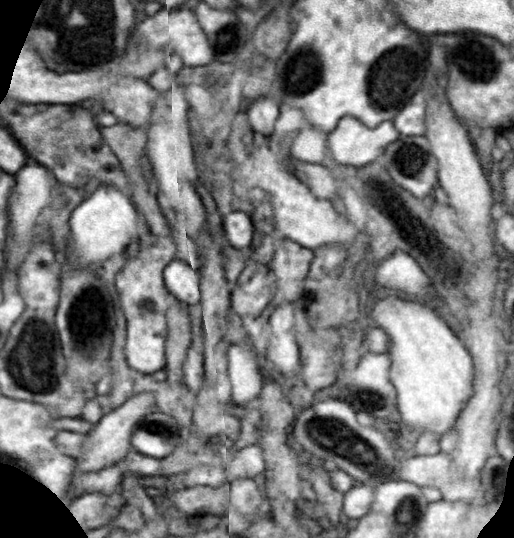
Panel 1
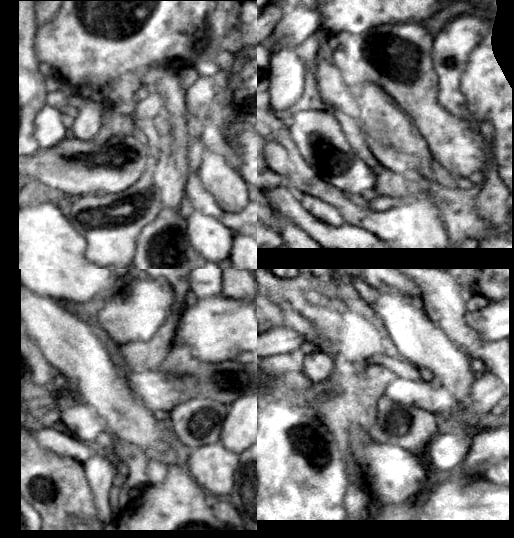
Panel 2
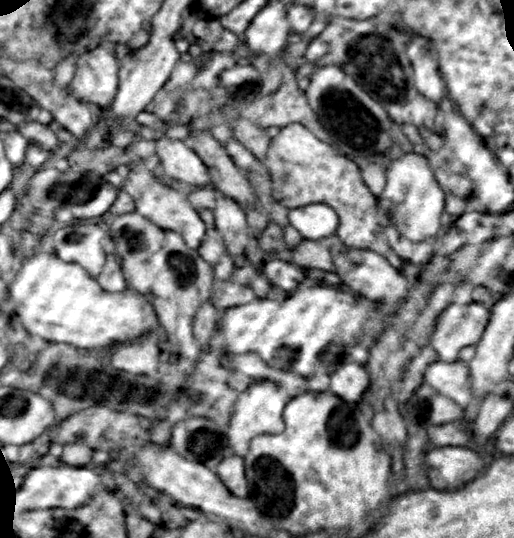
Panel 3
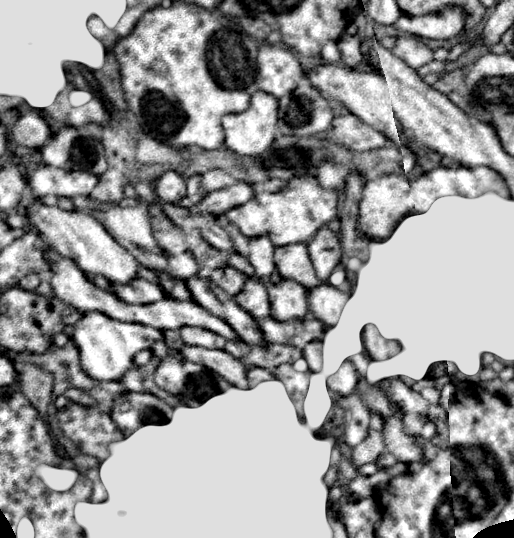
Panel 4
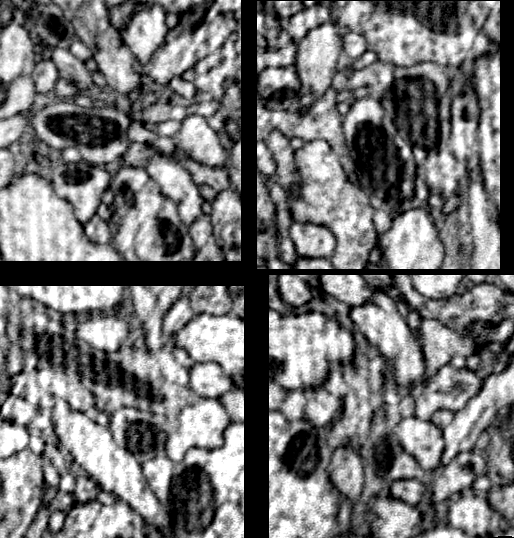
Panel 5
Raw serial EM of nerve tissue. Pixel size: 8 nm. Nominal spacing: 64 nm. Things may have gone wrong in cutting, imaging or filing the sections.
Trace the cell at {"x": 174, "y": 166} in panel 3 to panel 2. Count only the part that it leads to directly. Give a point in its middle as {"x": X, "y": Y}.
{"x": 226, "y": 185}

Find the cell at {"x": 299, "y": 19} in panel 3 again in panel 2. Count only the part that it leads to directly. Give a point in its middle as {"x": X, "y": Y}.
{"x": 303, "y": 23}

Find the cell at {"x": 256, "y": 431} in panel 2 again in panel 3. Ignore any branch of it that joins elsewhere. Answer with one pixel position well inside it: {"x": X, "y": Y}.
{"x": 258, "y": 409}

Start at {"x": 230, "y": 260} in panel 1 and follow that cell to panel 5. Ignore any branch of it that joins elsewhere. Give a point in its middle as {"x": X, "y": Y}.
{"x": 264, "y": 246}

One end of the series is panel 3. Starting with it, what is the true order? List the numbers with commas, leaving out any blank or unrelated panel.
3, 5, 1, 4, 2

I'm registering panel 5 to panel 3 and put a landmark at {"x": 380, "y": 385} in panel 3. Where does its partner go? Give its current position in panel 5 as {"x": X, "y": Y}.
{"x": 352, "y": 421}

